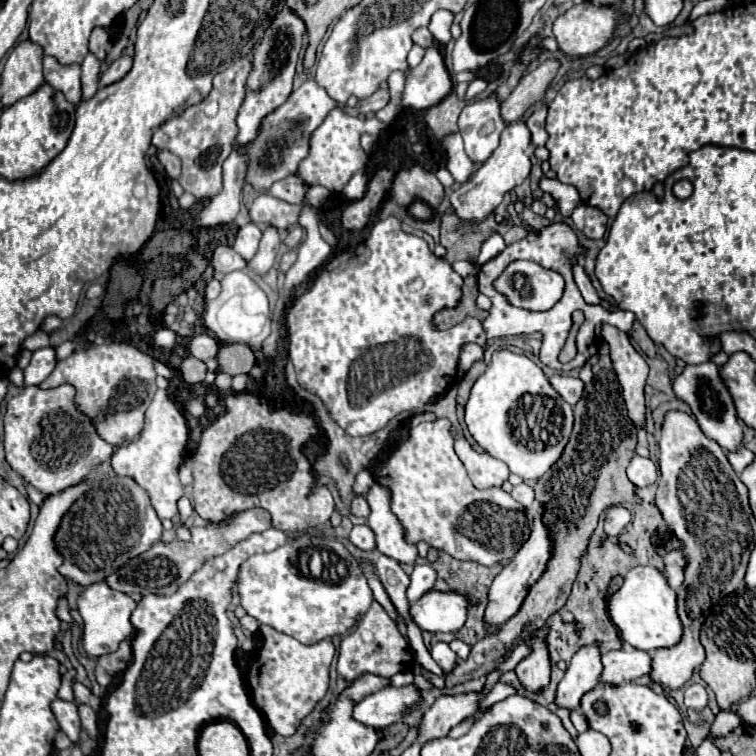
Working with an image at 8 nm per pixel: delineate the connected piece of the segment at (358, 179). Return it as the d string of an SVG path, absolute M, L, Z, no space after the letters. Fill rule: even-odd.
M357 172L351 180L349 180L349 184L343 188L343 196L347 198L347 200L359 200L363 194L365 194L365 188L367 188L367 174L365 172Z

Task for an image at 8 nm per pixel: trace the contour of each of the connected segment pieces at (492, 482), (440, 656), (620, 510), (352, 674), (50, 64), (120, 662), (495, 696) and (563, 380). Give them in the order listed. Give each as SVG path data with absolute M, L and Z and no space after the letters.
M451 426L451 436L455 442L453 444L455 454L463 462L475 488L493 488L493 486L501 486L507 480L509 468L505 462L501 462L489 454L475 452L471 448L471 444L465 440L465 436L455 426Z
M445 642L433 644L433 646L431 646L431 656L433 656L433 660L443 668L443 672L449 674L449 672L455 668L457 656L455 656L455 652L449 648L449 644L445 644Z
M615 506L605 516L605 532L609 536L619 536L621 530L631 522L631 512L623 506Z
M373 602L369 612L357 622L357 626L351 630L351 634L343 636L341 646L339 646L339 658L337 658L337 672L343 674L347 682L355 680L363 672L373 672L385 678L391 678L397 672L411 670L415 662L413 650L409 648L409 642L401 636L397 624L389 620L387 612Z
M43 54L43 74L45 80L59 92L63 92L63 96L77 104L81 100L81 66L79 64L71 64L71 66L61 66L53 56Z
M125 638L115 652L109 652L109 654L97 658L97 668L95 668L97 682L103 688L107 688L115 674L127 670L129 662L131 662L131 638Z
M497 684L497 688L493 688L493 690L485 696L485 702L477 708L477 712L485 712L487 708L491 708L493 704L505 700L505 698L511 696L511 694L515 694L515 690L513 690L509 684Z
M555 374L549 378L551 386L563 396L563 400L567 400L571 406L577 404L577 400L583 394L583 382L579 378L573 376L563 376L563 374Z

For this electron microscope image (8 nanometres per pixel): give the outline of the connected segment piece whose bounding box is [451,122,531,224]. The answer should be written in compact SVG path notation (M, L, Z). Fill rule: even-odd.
M525 122L507 124L501 134L501 142L497 150L489 156L487 162L481 164L481 168L459 190L451 194L451 206L461 222L467 222L467 224L483 222L501 204L505 192L519 186L529 176L531 160L529 160L529 154L525 154L527 150L531 150L531 132L527 130Z

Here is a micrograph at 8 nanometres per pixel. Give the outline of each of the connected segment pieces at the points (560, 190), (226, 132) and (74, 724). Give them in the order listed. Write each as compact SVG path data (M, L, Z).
M545 176L539 182L543 192L549 192L557 200L557 210L563 214L571 214L573 208L579 204L577 190L569 184L561 184L559 180L547 180Z
M247 58L237 60L233 66L213 78L213 92L201 104L189 106L181 116L171 118L153 134L155 148L169 150L181 158L183 174L179 178L179 184L197 200L213 198L217 192L221 192L221 164L235 150L235 118L245 100L247 76L251 74L251 70L253 64Z
M55 698L53 704L51 704L51 710L53 710L53 714L55 714L55 718L57 718L61 730L63 730L73 742L77 742L79 732L81 732L81 722L79 722L77 706L75 706L73 702Z

